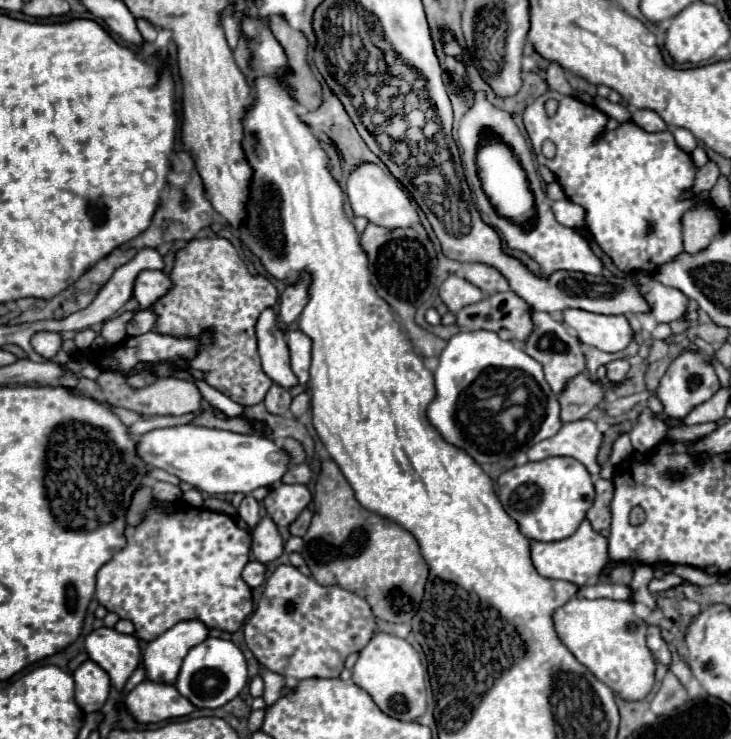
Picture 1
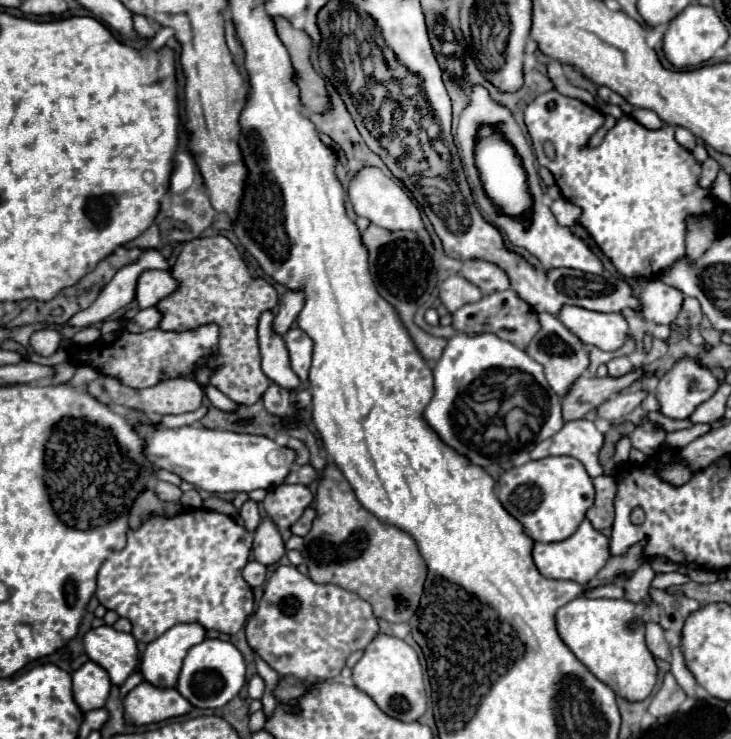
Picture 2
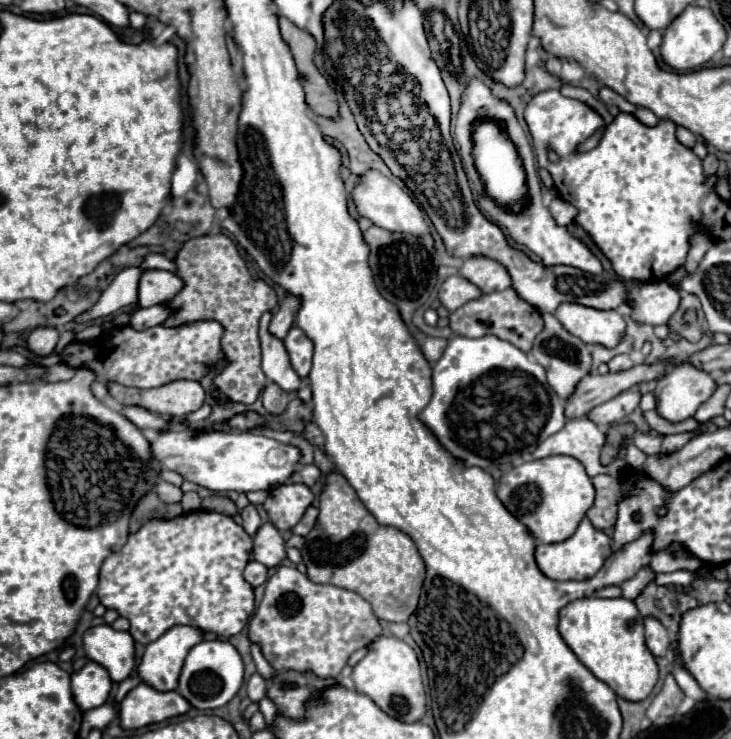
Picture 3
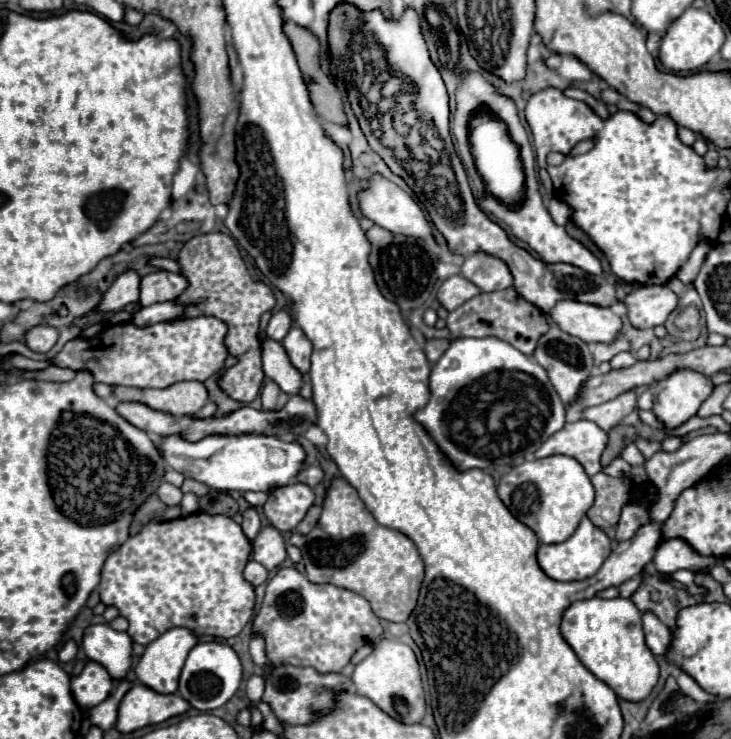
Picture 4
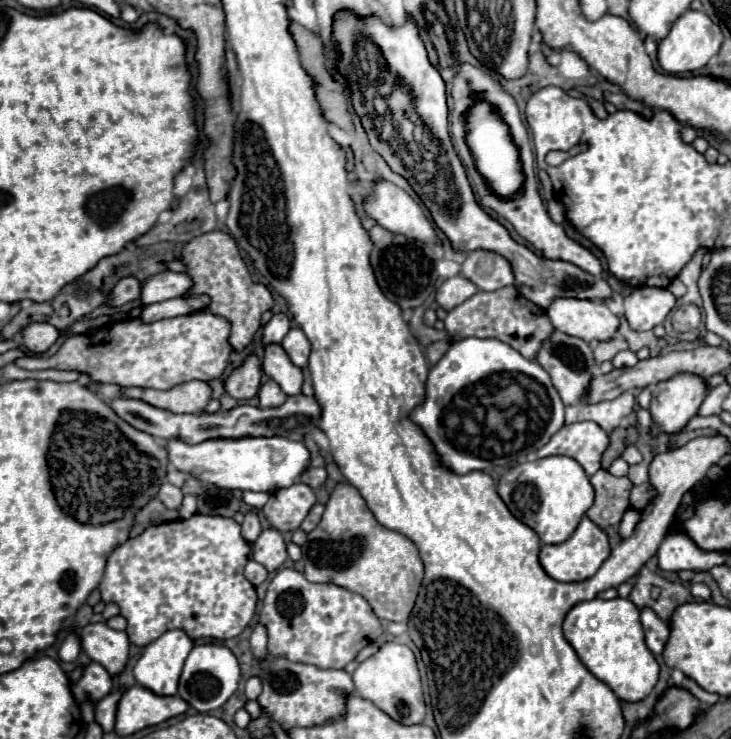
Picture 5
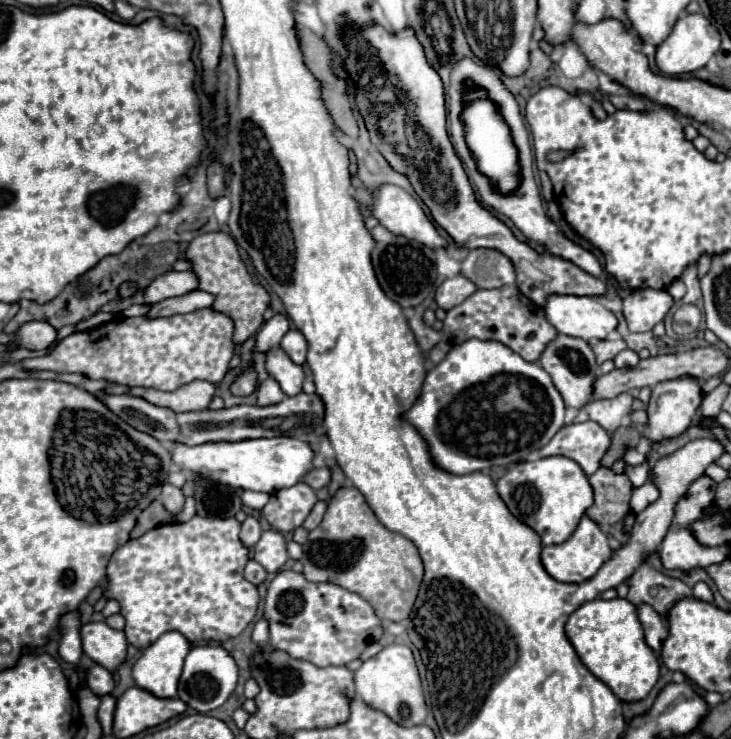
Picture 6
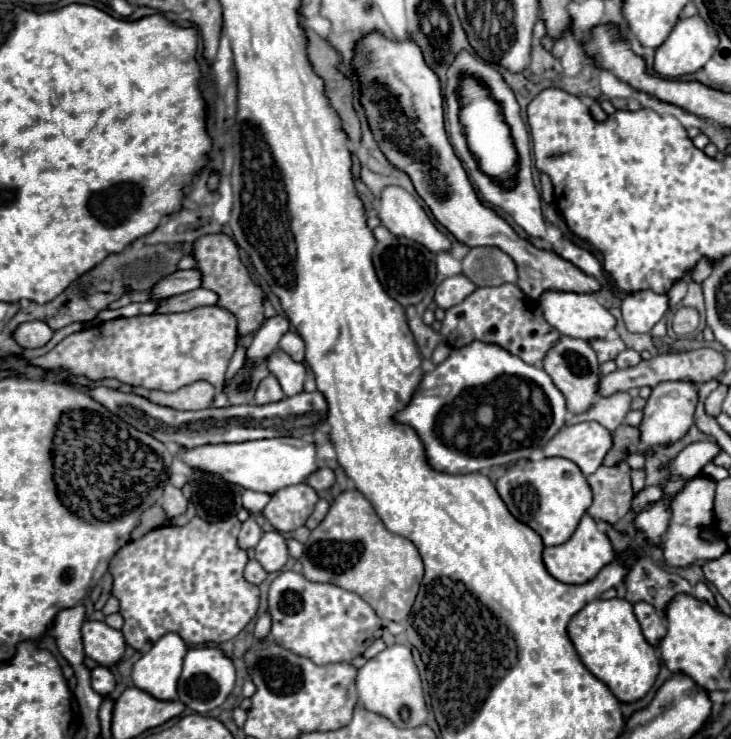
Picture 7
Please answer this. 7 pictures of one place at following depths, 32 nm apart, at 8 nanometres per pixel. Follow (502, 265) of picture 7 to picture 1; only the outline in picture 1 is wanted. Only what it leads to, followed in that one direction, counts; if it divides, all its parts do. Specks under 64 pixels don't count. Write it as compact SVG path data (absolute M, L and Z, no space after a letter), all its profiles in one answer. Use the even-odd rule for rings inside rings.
M466 262L466 264L462 264L462 272L464 272L464 278L468 282L472 282L474 286L478 286L486 296L510 290L506 278L496 268L492 268L492 266Z

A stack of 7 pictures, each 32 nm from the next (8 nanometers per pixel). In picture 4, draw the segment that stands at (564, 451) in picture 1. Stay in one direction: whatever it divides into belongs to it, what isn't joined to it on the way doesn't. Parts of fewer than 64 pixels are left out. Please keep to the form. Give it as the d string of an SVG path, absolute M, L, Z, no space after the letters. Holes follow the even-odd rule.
M590 420L568 422L560 432L552 434L536 452L536 458L546 458L552 454L566 454L576 458L588 476L602 472L600 454L608 442L608 436Z

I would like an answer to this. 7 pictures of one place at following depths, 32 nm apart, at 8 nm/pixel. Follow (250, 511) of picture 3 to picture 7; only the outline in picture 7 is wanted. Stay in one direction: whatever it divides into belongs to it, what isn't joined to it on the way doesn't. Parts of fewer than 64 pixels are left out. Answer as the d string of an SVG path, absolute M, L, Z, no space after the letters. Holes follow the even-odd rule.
M248 518L244 524L242 524L242 530L240 530L240 534L238 534L238 544L242 546L242 548L254 548L256 544L258 544L258 540L260 540L260 536L262 536L262 528L258 526L258 522L254 520L254 518Z

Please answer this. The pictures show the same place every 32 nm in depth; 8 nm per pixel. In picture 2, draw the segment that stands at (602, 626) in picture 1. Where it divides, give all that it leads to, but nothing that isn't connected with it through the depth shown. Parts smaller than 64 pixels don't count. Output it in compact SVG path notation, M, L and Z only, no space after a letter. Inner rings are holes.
M574 598L572 602L568 602L566 606L562 606L556 612L556 630L562 638L562 642L572 650L572 654L598 678L602 680L606 686L610 686L618 696L626 698L626 700L644 700L654 684L656 684L656 662L654 656L650 654L650 650L646 648L644 642L644 634L646 634L646 624L642 618L638 618L634 614L634 602L630 600L592 600L592 598Z

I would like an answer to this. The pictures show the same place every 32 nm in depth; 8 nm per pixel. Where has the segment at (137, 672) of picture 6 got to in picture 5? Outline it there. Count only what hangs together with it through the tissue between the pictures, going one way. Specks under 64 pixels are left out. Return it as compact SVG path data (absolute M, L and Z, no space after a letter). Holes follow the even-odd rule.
M184 630L164 632L144 648L138 664L134 666L136 682L160 696L176 694L180 668L192 648L194 640Z

